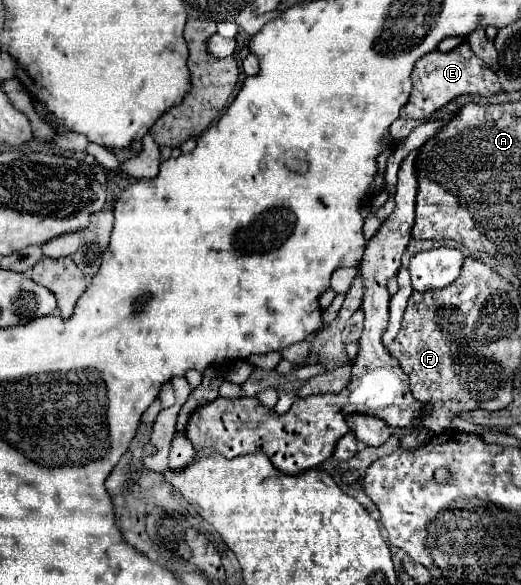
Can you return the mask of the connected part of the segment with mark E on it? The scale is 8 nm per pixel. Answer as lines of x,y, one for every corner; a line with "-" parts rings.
461,44
451,52
431,52
415,64
415,70
411,74
413,80
413,92
409,96
409,102
405,106
405,114
409,118
431,118
439,108
449,104
459,94
497,94
501,90
497,74
487,68
481,58
473,54
469,44

